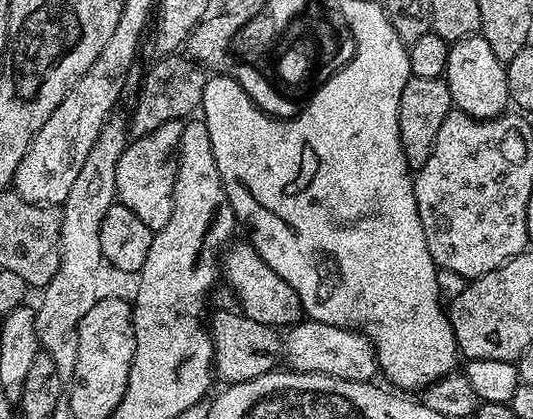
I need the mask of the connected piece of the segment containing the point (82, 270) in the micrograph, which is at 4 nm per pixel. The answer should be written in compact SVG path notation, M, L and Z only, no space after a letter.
M111 113L104 121L96 137L96 145L88 152L76 182L61 203L62 224L60 225L60 265L56 277L41 292L42 300L36 303L34 320L38 334L38 346L56 361L60 377L64 381L74 378L76 349L80 346L78 326L84 321L84 313L96 305L100 298L98 278L102 275L104 260L100 249L100 224L104 213L116 202L116 165L128 142L128 123L118 113Z

